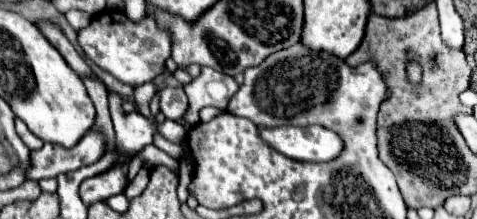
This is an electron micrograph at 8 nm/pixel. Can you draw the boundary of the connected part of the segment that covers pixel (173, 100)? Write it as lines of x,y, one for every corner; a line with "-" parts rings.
166,87
160,89
160,111
166,115
166,119
178,119
186,113
188,109
188,99
182,87

